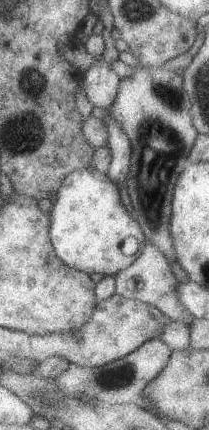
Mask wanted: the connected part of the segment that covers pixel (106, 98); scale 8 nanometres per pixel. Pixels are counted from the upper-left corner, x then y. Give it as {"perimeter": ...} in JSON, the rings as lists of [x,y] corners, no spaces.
{"perimeter":[[[100,56],[81,75],[81,90],[92,107],[106,110],[117,95],[119,76],[110,69],[111,63],[106,63]]]}

